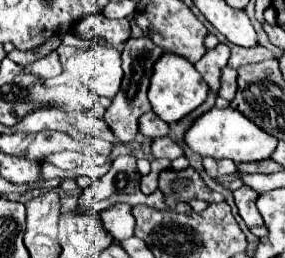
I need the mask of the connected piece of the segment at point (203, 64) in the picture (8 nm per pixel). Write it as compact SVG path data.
M219 43L215 49L207 51L201 61L195 63L195 69L197 69L197 71L201 73L201 77L207 81L207 85L211 87L211 91L217 91L217 89L219 89L219 73L221 73L221 69L227 65L229 55L231 55L229 47L223 45L223 43Z

